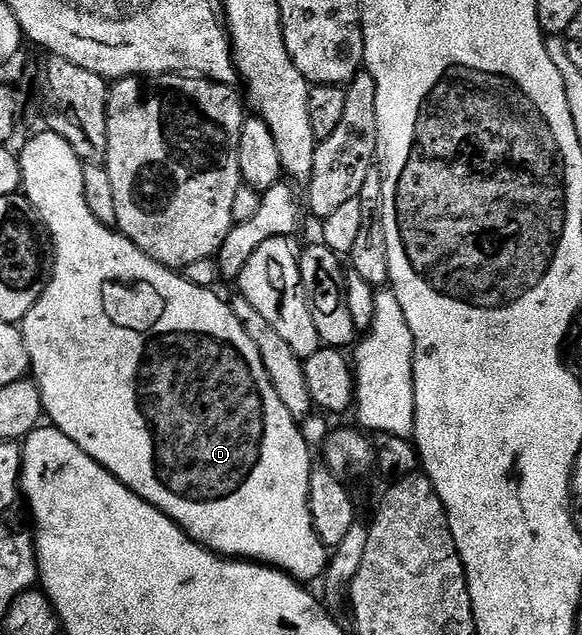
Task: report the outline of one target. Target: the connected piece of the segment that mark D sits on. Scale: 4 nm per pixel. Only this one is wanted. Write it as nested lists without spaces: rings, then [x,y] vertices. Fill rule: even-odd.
[[[50,131],[42,132],[24,147],[23,153],[18,154],[18,159],[19,170],[23,176],[22,192],[31,200],[33,207],[46,223],[53,250],[51,282],[45,287],[41,299],[33,303],[29,315],[25,315],[21,322],[21,332],[31,360],[30,372],[39,387],[46,420],[69,439],[73,439],[73,443],[77,443],[77,447],[81,447],[85,455],[108,469],[121,484],[161,510],[204,549],[209,549],[224,559],[242,559],[282,569],[300,583],[311,583],[307,581],[314,577],[322,578],[327,572],[329,550],[321,543],[309,511],[309,475],[313,464],[313,449],[303,437],[300,422],[295,421],[293,415],[289,415],[289,411],[281,404],[277,391],[273,391],[273,383],[269,383],[269,375],[265,371],[265,363],[261,363],[261,351],[257,351],[253,339],[249,339],[245,327],[241,327],[230,304],[226,300],[222,301],[215,289],[189,283],[183,278],[182,272],[166,269],[161,263],[149,259],[149,255],[145,255],[145,251],[141,251],[123,233],[112,226],[102,225],[93,215],[93,211],[89,211],[89,203],[85,203],[84,162],[80,161],[73,147],[69,147],[69,143],[61,139],[61,135]]]

